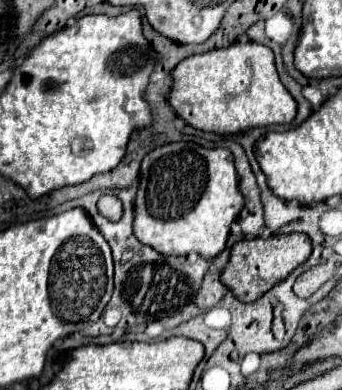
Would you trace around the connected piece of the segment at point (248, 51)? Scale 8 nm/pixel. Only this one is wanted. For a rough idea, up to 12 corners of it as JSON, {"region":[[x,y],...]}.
{"region":[[254,41],[176,65],[170,105],[236,135],[288,125],[296,101]]}

